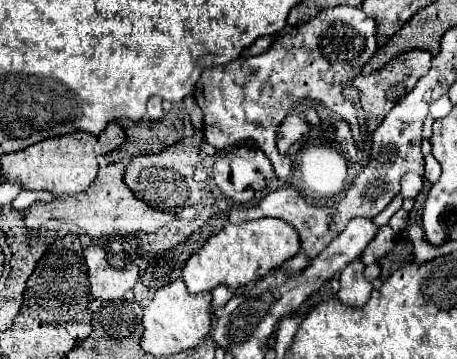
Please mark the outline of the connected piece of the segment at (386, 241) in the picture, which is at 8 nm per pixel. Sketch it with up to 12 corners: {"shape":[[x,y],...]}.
{"shape":[[381,228],[359,260],[373,264],[393,248],[393,230]]}

